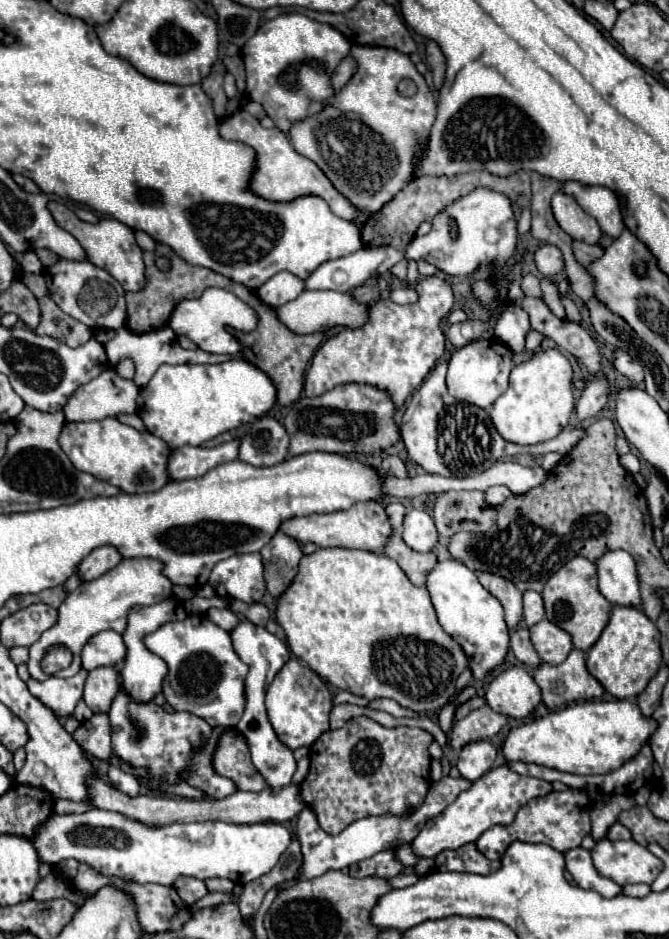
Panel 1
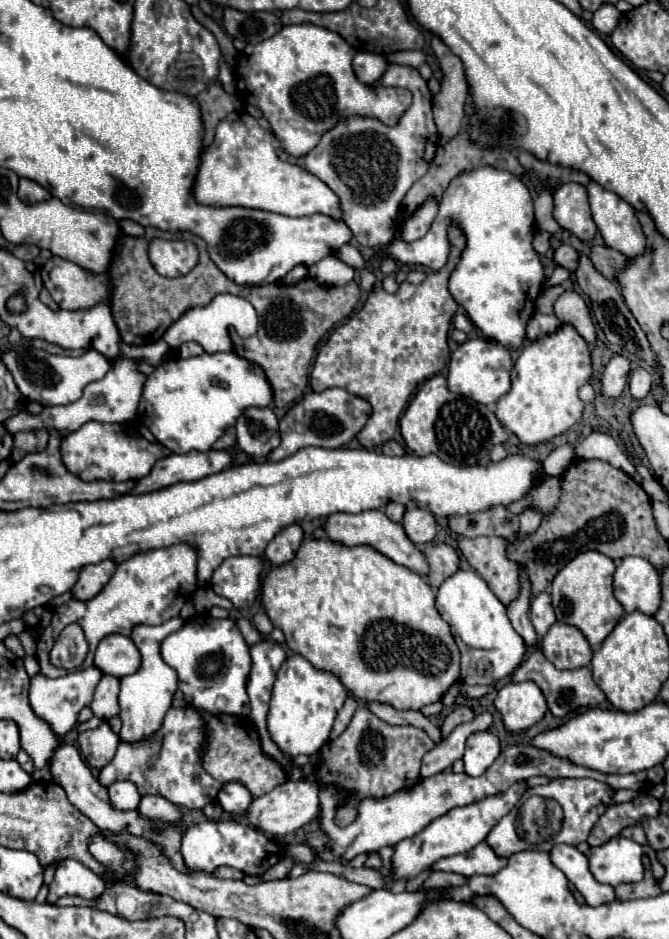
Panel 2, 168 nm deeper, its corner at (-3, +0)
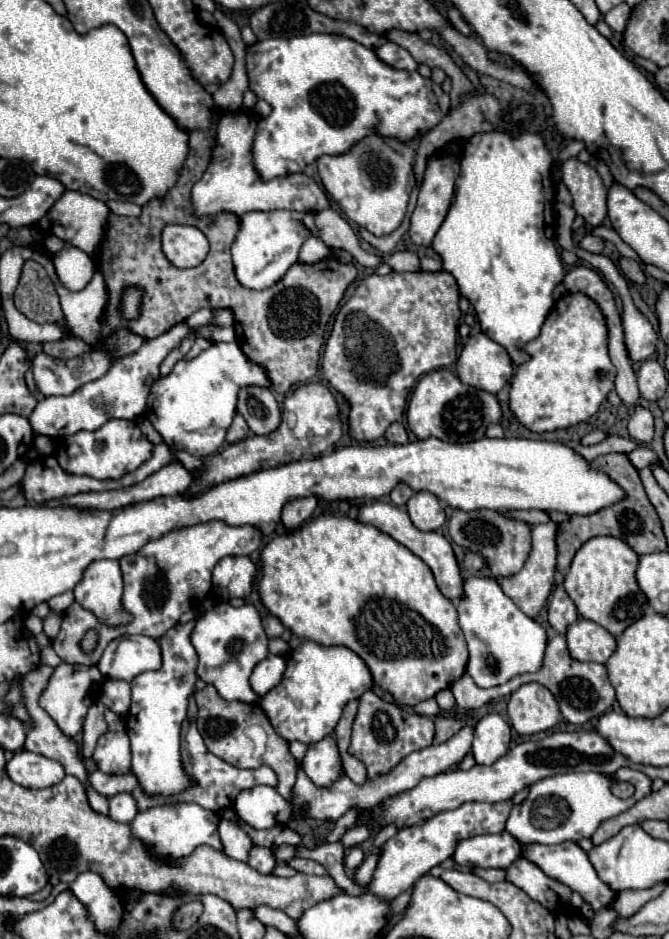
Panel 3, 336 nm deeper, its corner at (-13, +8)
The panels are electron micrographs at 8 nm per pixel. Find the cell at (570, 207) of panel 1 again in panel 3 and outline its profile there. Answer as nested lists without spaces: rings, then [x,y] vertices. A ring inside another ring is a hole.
[[[572,157],[562,163],[560,182],[568,187],[574,199],[574,211],[584,217],[586,223],[596,227],[604,221],[608,213],[608,189],[594,167]]]

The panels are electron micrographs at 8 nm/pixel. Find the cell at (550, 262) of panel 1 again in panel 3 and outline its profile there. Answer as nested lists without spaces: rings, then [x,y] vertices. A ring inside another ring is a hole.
[[[586,235],[580,241],[580,247],[586,249],[586,251],[592,251],[592,253],[600,253],[604,249],[604,239],[602,237],[596,237],[596,235]]]

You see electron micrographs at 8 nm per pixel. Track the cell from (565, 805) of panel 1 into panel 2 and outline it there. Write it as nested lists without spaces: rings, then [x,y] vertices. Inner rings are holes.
[[[554,779],[548,785],[528,789],[520,805],[512,809],[486,837],[486,843],[500,857],[510,857],[520,849],[550,851],[558,843],[578,845],[588,839],[598,817],[612,805],[612,789],[592,779]]]

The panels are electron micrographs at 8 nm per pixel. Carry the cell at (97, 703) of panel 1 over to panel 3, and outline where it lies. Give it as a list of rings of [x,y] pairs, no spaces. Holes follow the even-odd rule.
[[[106,679],[100,697],[102,705],[106,705],[110,711],[118,715],[126,715],[130,709],[130,683],[126,681],[116,681],[116,679]]]

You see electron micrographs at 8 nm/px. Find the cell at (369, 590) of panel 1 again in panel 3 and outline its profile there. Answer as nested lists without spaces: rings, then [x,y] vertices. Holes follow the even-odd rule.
[[[326,513],[316,519],[310,519],[308,523],[304,523],[302,527],[298,527],[294,531],[288,531],[288,533],[282,533],[282,535],[276,535],[274,539],[270,539],[260,553],[260,563],[262,563],[262,577],[258,581],[258,593],[260,593],[262,605],[268,609],[268,613],[276,615],[282,621],[282,625],[288,627],[298,637],[318,641],[320,645],[346,645],[348,649],[354,649],[354,653],[358,653],[366,661],[366,665],[370,665],[370,671],[374,673],[374,683],[380,685],[382,689],[390,691],[400,705],[414,707],[416,703],[434,697],[438,691],[448,689],[466,671],[466,641],[458,627],[458,611],[456,611],[454,603],[448,601],[446,597],[442,597],[442,593],[436,587],[430,567],[418,555],[414,555],[410,549],[406,549],[404,545],[400,545],[390,535],[382,533],[380,529],[360,523],[356,519],[350,519],[350,517]]]

